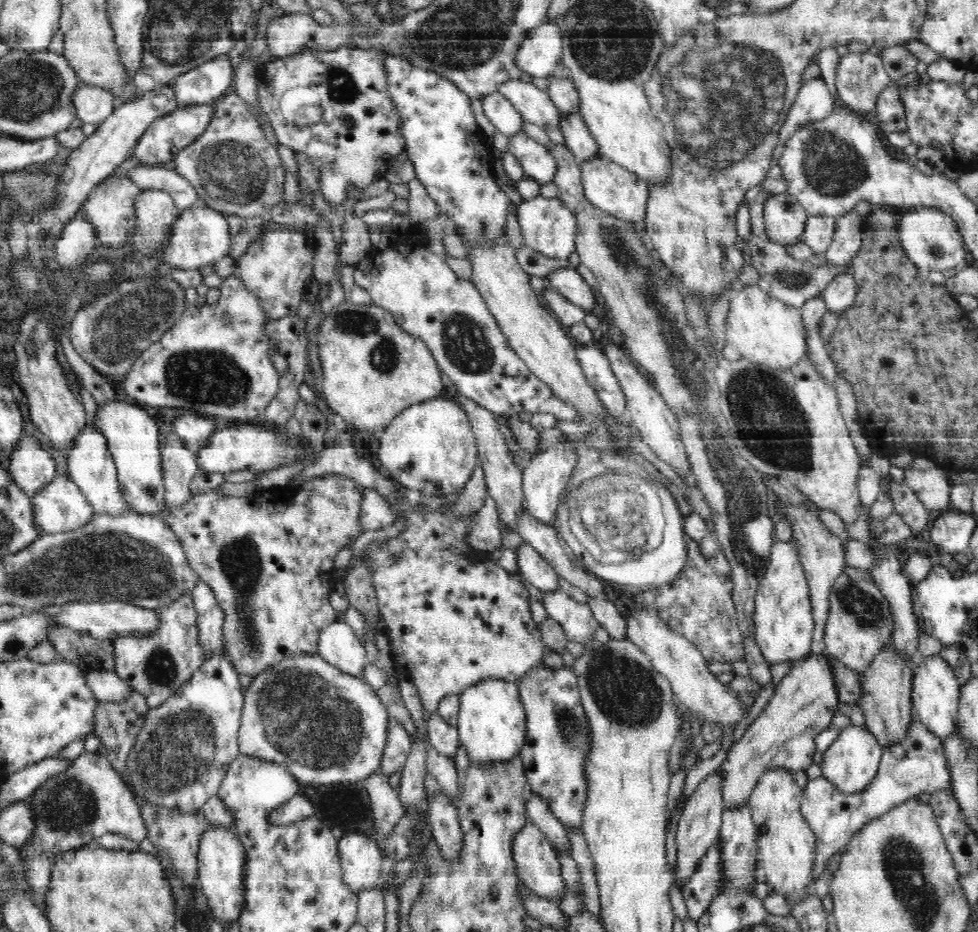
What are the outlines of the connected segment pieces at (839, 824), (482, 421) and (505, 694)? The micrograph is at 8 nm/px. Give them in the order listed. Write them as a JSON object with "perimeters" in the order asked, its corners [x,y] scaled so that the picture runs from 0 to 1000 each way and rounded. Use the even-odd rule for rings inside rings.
{"perimeters":[[[[933,761],[933,770],[933,777],[930,777],[930,781],[927,783],[926,790],[922,794],[918,794],[917,797],[910,798],[907,802],[903,802],[903,808],[898,823],[898,828],[896,829],[894,837],[891,837],[890,841],[884,847],[871,852],[860,851],[851,840],[848,839],[848,837],[846,837],[846,835],[843,835],[842,833],[838,833],[838,835],[832,835],[832,837],[827,837],[825,839],[825,842],[821,845],[821,859],[819,863],[820,876],[823,877],[824,882],[828,885],[828,888],[830,889],[830,893],[834,898],[833,921],[831,935],[829,936],[829,942],[831,943],[828,944],[828,951],[831,951],[830,948],[834,946],[834,944],[836,944],[836,940],[838,940],[840,936],[845,932],[845,927],[848,921],[858,914],[861,910],[863,910],[863,908],[865,908],[866,903],[871,899],[871,897],[873,897],[873,895],[877,893],[877,891],[880,889],[888,881],[892,879],[897,879],[899,876],[906,873],[906,871],[908,871],[911,867],[918,865],[922,861],[926,861],[926,858],[928,858],[929,856],[939,855],[939,853],[943,851],[953,852],[956,848],[963,847],[971,849],[974,852],[974,848],[972,848],[972,828],[970,822],[968,822],[968,815],[964,806],[964,794],[955,789],[955,786],[951,785],[951,782],[949,782],[946,777],[944,777],[944,775],[941,775],[939,773],[939,764],[937,764],[935,761]]],[[[472,423],[467,424],[464,428],[479,445],[482,458],[484,459],[488,482],[490,483],[488,496],[491,497],[496,509],[498,531],[501,531],[505,535],[505,540],[507,540],[511,567],[517,565],[528,570],[530,545],[534,545],[536,538],[534,519],[535,503],[525,496],[525,490],[517,477],[517,470],[513,461],[509,458],[509,454],[507,454],[506,444]]],[[[497,726],[472,739],[468,746],[469,798],[474,799],[482,819],[520,817],[532,810],[537,791],[538,765],[531,750],[531,736],[528,732],[511,726]]]]}

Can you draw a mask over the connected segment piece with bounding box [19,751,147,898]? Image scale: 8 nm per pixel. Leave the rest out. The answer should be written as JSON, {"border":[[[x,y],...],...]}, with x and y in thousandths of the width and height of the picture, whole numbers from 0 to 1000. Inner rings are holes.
{"border":[[[87,806],[80,813],[77,813],[66,827],[46,837],[30,855],[30,867],[34,871],[35,888],[33,897],[19,911],[19,915],[26,930],[29,948],[43,964],[50,955],[52,930],[63,915],[97,905],[100,899],[110,896],[112,893],[143,903],[146,903],[150,896],[150,888],[146,884],[137,851],[109,818],[107,811],[99,807]]]}

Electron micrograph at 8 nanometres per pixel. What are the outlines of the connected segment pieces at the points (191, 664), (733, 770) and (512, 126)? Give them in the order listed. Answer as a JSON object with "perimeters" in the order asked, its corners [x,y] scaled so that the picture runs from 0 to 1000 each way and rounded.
{"perimeters":[[[[191,636],[182,644],[160,653],[166,670],[155,682],[123,682],[117,688],[118,722],[135,740],[145,744],[152,761],[169,754],[174,747],[207,715],[211,708],[207,688],[203,688],[202,659],[197,648],[197,639]]],[[[831,700],[826,707],[813,711],[806,723],[793,736],[784,760],[771,773],[757,794],[751,795],[744,805],[743,813],[737,820],[734,829],[738,829],[738,862],[740,869],[763,863],[771,843],[778,833],[789,824],[799,822],[811,828],[824,826],[834,809],[834,790],[850,779],[853,766],[858,763],[858,747],[852,729],[852,721],[843,700]]],[[[508,95],[505,100],[492,104],[492,107],[493,119],[505,138],[520,148],[534,143],[537,130],[532,121],[524,115],[521,108],[517,108],[517,105],[513,104]]]]}

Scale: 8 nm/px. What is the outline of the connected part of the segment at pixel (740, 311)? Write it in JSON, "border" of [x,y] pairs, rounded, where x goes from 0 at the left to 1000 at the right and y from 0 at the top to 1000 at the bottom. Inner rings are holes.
{"border":[[[773,304],[762,307],[747,318],[742,348],[741,365],[759,384],[772,391],[805,396],[824,381],[825,367],[818,330],[804,328],[783,315]]]}

